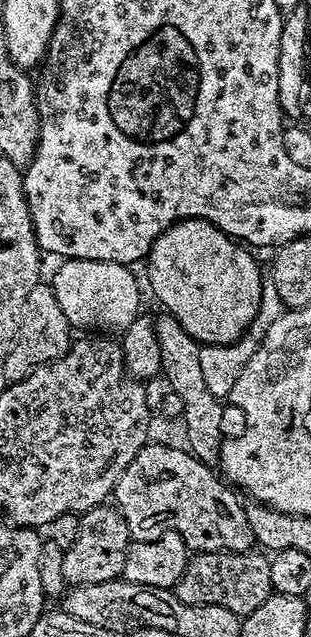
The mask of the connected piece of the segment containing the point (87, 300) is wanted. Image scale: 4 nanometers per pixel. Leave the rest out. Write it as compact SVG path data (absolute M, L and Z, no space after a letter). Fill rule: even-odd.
M64 259L56 271L56 280L51 280L52 292L58 297L58 305L62 305L62 313L66 313L68 322L73 328L80 327L118 327L125 329L141 314L140 283L131 266L122 263L103 263L97 259Z

